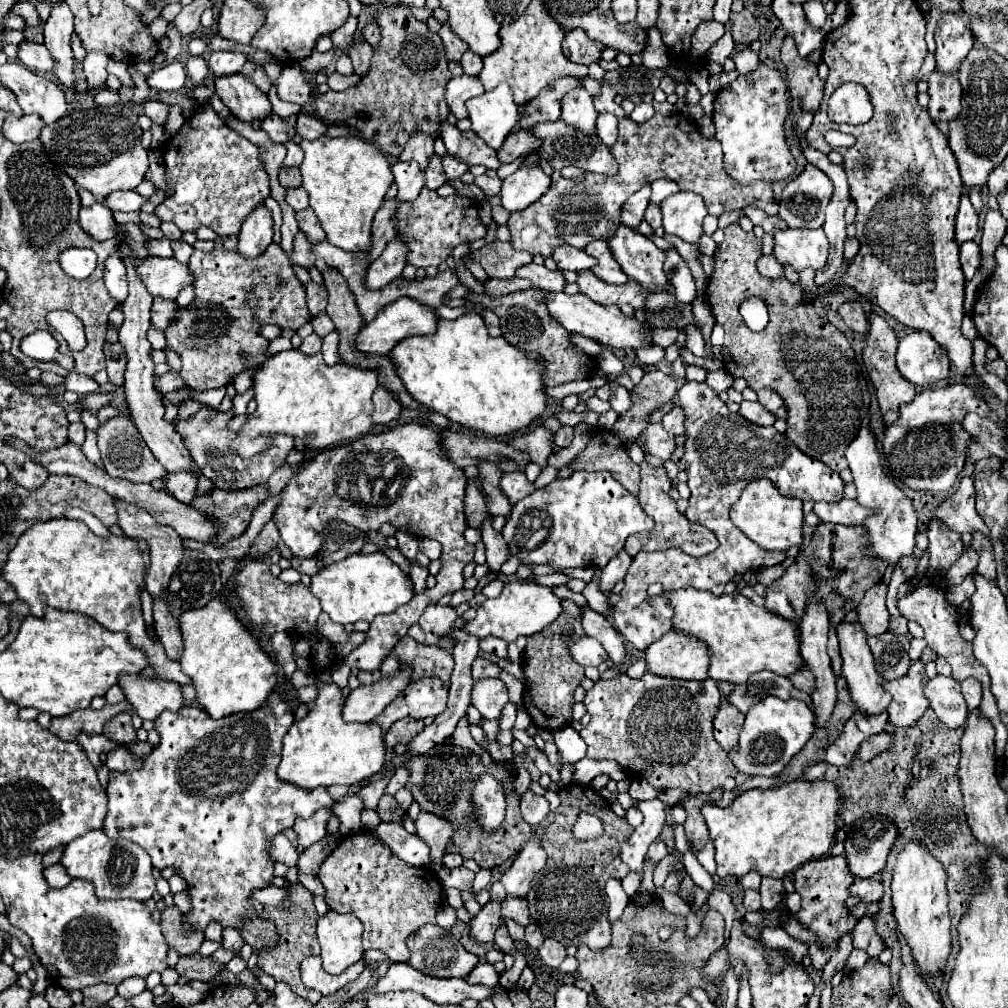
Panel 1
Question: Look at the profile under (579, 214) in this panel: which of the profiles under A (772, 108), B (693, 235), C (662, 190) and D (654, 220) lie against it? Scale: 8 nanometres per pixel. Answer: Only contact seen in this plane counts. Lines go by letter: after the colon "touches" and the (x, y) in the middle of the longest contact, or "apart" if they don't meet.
A: touches (731, 176)
B: touches (701, 198)
C: touches (666, 178)
D: apart

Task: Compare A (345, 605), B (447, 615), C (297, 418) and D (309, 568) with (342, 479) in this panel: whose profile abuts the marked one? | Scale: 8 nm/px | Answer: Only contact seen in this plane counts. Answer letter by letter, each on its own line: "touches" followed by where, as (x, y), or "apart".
A: touches (395, 609)
B: touches (423, 610)
C: touches (343, 443)
D: touches (303, 557)

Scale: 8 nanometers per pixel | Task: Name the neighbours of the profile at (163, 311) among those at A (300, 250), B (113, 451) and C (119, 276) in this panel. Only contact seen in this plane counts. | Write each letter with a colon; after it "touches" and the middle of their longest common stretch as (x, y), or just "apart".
A: apart
B: apart
C: apart

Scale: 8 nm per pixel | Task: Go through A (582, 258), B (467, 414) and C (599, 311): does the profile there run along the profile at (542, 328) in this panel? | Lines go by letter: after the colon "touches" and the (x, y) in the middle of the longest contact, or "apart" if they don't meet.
A: apart
B: touches (527, 353)
C: touches (551, 316)

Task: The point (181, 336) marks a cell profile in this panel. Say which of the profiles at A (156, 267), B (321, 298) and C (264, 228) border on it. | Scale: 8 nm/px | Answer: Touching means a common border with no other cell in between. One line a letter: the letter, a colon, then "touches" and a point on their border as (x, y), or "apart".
A: touches (191, 273)
B: touches (307, 303)
C: touches (252, 259)

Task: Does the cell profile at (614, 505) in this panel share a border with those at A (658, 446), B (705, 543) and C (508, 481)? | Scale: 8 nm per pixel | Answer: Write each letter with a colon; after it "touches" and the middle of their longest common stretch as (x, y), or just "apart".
A: apart
B: touches (646, 514)
C: touches (523, 497)

